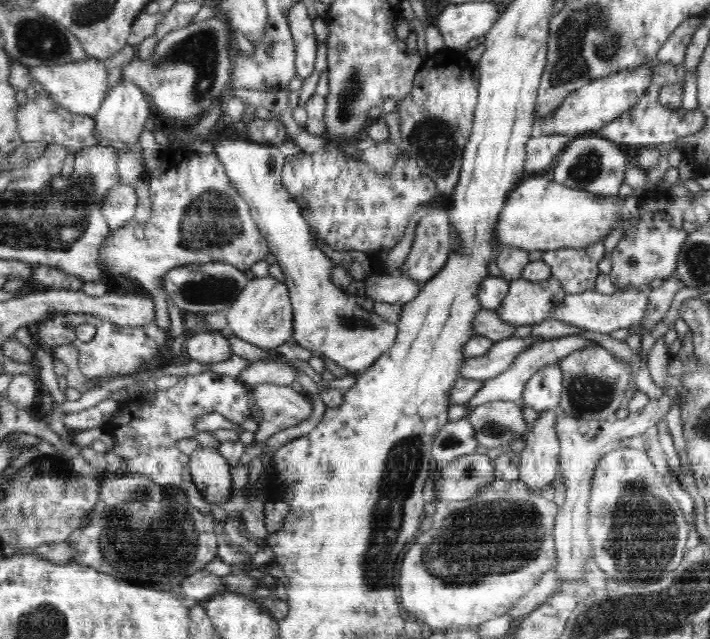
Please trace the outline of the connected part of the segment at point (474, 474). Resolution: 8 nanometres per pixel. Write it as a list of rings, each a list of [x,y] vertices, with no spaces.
[[[471,453],[438,467],[438,499],[467,501],[476,497],[495,480],[493,462],[487,455]]]

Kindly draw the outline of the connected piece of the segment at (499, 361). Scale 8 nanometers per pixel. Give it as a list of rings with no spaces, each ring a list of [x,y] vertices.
[[[534,335],[524,338],[512,336],[495,342],[486,354],[466,358],[460,366],[459,378],[480,379],[483,382],[490,380],[508,370],[516,356],[530,348],[532,344],[536,344],[539,339]]]

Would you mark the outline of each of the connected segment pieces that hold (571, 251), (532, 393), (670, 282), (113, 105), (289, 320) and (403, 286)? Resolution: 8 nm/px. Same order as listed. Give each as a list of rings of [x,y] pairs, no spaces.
[[[604,240],[586,248],[558,248],[543,251],[541,259],[570,294],[594,289],[598,275],[598,262],[604,258]]]
[[[549,364],[539,368],[524,386],[522,406],[532,407],[539,414],[552,410],[561,402],[563,376],[560,365]]]
[[[670,277],[665,279],[660,287],[648,290],[648,310],[639,325],[646,329],[646,333],[649,333],[666,316],[676,292],[682,288],[682,285],[684,285],[682,281]]]
[[[121,80],[116,86],[112,87],[103,98],[103,103],[98,109],[98,112],[93,117],[95,119],[94,131],[99,134],[101,142],[96,139],[97,144],[109,144],[110,142],[125,142],[129,144],[138,143],[138,137],[140,133],[144,130],[146,126],[146,121],[148,117],[153,116],[153,110],[151,108],[150,102],[146,99],[144,91],[140,89],[134,82]]]
[[[273,276],[252,277],[244,290],[235,298],[230,308],[225,310],[227,332],[267,351],[286,344],[292,338],[294,315],[287,285],[278,282]]]
[[[375,272],[365,281],[366,296],[374,301],[405,305],[414,300],[422,284],[404,274],[382,274]]]

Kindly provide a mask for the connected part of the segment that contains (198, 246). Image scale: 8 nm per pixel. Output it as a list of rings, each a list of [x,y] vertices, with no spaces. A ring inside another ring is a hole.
[[[171,147],[162,152],[162,166],[153,173],[147,173],[150,182],[151,218],[146,225],[140,225],[134,218],[115,231],[109,231],[98,248],[98,267],[106,274],[126,275],[137,279],[145,294],[153,297],[155,304],[155,323],[169,333],[170,315],[164,297],[164,278],[168,270],[187,264],[202,262],[227,262],[242,272],[250,273],[252,264],[266,260],[268,243],[262,237],[258,226],[251,217],[251,208],[233,187],[224,165],[216,153],[190,152],[184,147]]]

